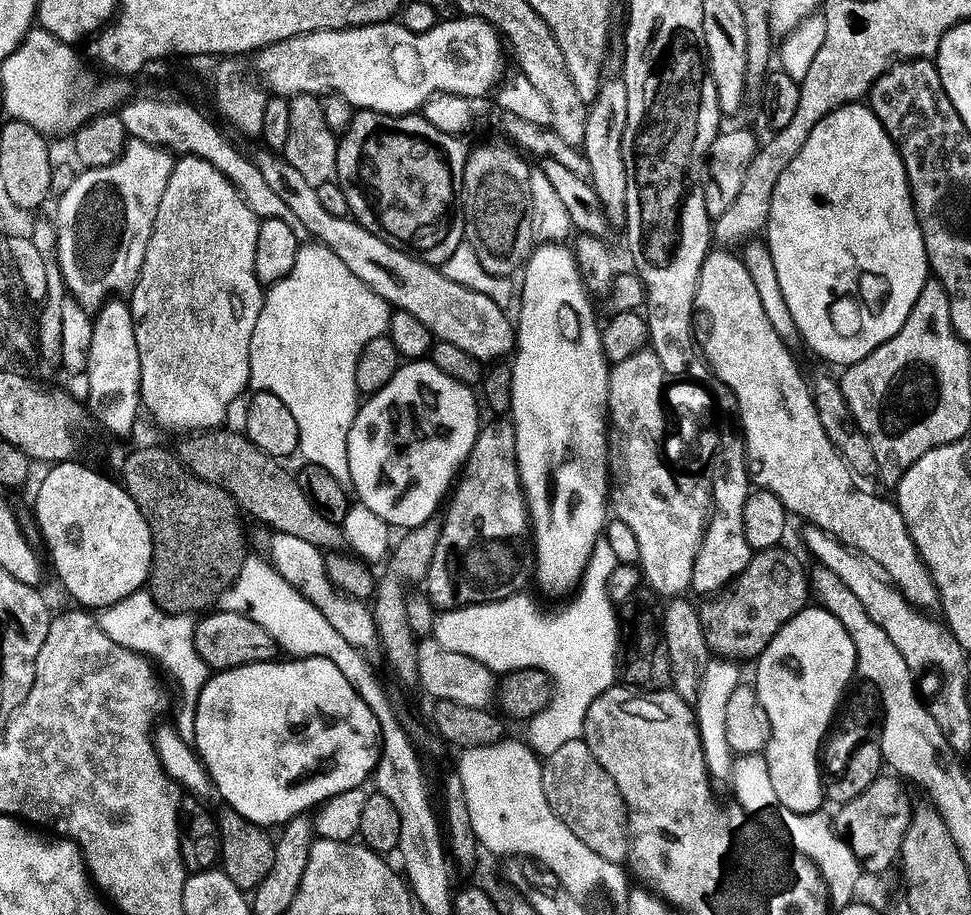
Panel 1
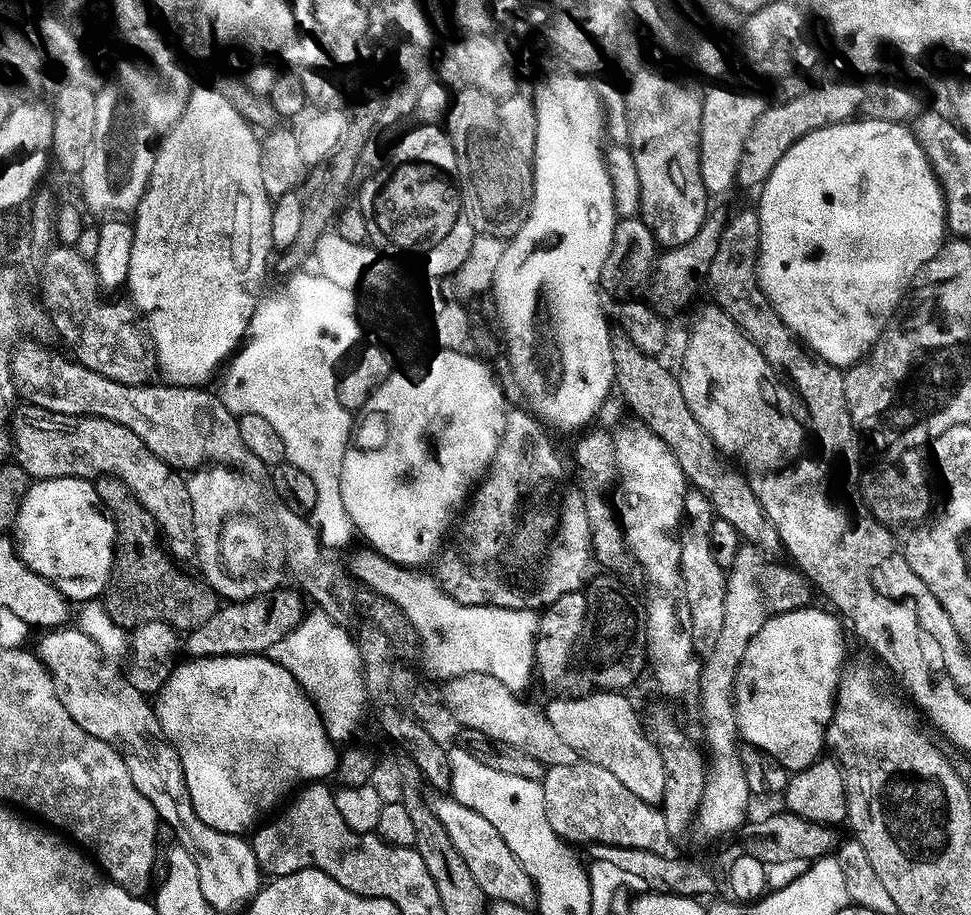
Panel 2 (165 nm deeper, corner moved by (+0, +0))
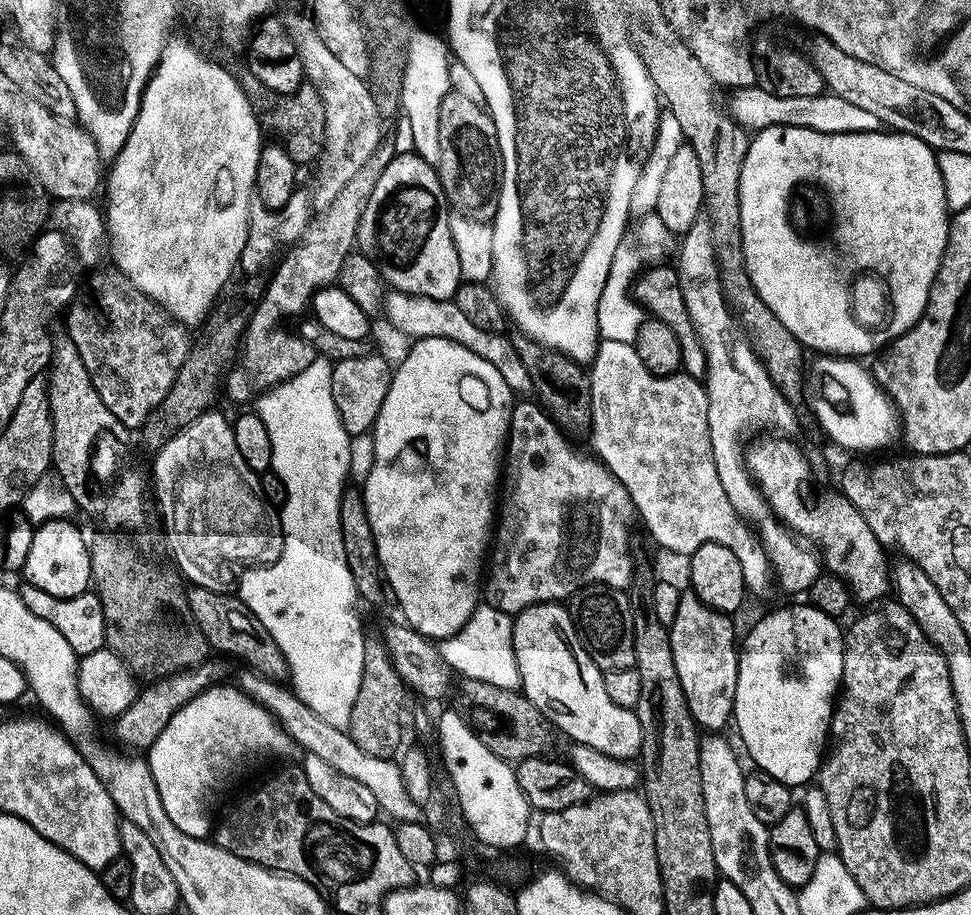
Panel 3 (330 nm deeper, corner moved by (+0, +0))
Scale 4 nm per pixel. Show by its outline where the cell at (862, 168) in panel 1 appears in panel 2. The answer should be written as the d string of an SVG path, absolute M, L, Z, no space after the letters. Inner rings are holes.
M854 120L850 124L823 128L802 138L785 154L782 162L774 166L774 170L763 181L763 188L764 193L760 196L760 204L758 203L760 281L764 284L770 302L776 307L786 326L790 326L793 334L799 336L823 360L841 370L847 370L853 364L859 364L880 341L880 337L884 335L893 317L901 311L900 303L903 302L908 287L918 280L928 263L946 243L944 195L935 174L932 173L926 154L920 143L916 141L915 135L903 124L891 124L888 120Z

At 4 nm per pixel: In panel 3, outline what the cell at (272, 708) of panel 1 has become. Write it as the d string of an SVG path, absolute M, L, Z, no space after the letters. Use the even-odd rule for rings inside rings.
M213 686L208 691L200 693L198 699L187 704L178 714L174 714L170 726L162 730L162 738L154 742L146 756L161 804L170 822L178 830L182 830L182 834L199 840L208 840L213 835L212 803L219 792L226 791L247 768L252 768L263 760L284 760L294 752L292 739L284 733L284 727L276 721L272 713L267 712L239 687L220 687Z

